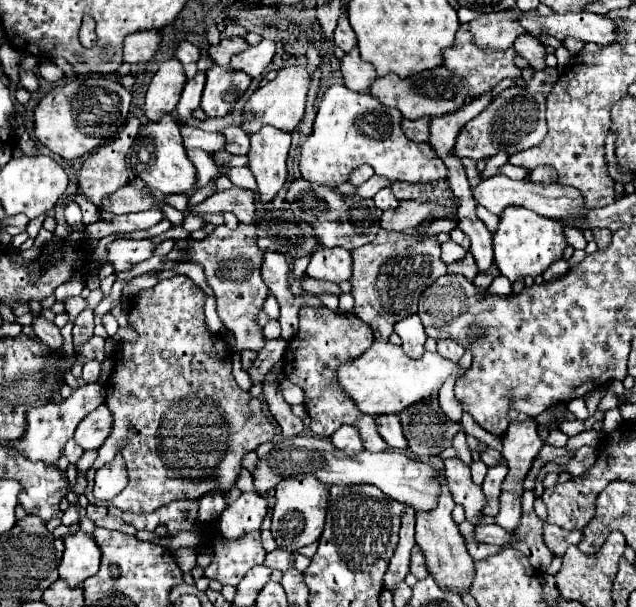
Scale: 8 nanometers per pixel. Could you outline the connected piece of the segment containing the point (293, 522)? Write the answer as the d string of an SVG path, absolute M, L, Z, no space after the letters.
M297 474L293 478L285 478L275 488L275 508L273 508L273 524L271 534L279 548L297 552L299 548L313 544L321 538L325 526L325 514L329 504L329 486L317 480L313 474Z

